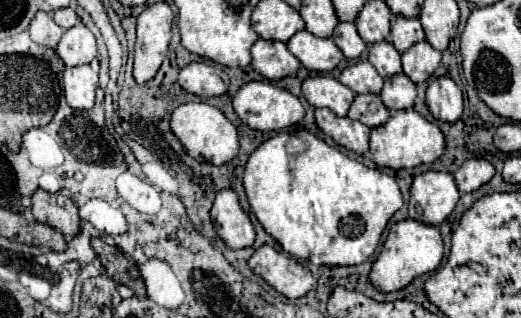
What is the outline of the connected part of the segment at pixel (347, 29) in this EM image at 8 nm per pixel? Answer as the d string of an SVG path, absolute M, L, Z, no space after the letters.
M339 22L335 26L331 38L341 48L345 58L349 58L349 60L361 58L365 54L365 50L367 50L367 44L361 40L361 36L359 36L353 22Z

